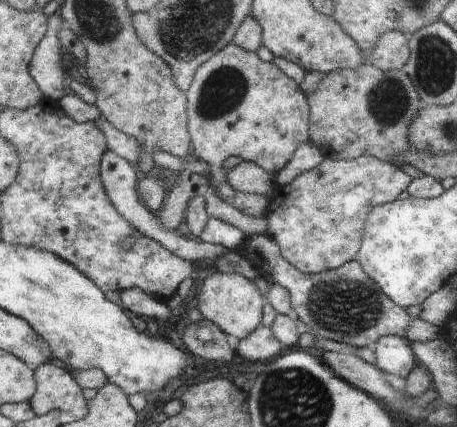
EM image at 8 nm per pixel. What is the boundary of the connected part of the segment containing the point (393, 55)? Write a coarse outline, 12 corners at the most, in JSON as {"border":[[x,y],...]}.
{"border":[[409,36],[379,37],[370,54],[379,70],[401,70],[411,56]]}

